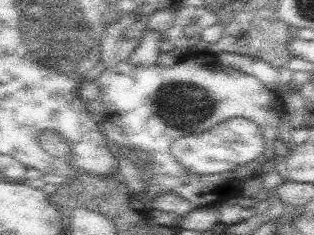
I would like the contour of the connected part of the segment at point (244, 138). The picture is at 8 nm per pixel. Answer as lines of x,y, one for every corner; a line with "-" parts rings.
244,117
227,119
218,123
210,131
200,135
187,135
178,138
171,147
174,159
189,172
199,177
225,175
259,159
264,155
266,142
261,128
252,120

